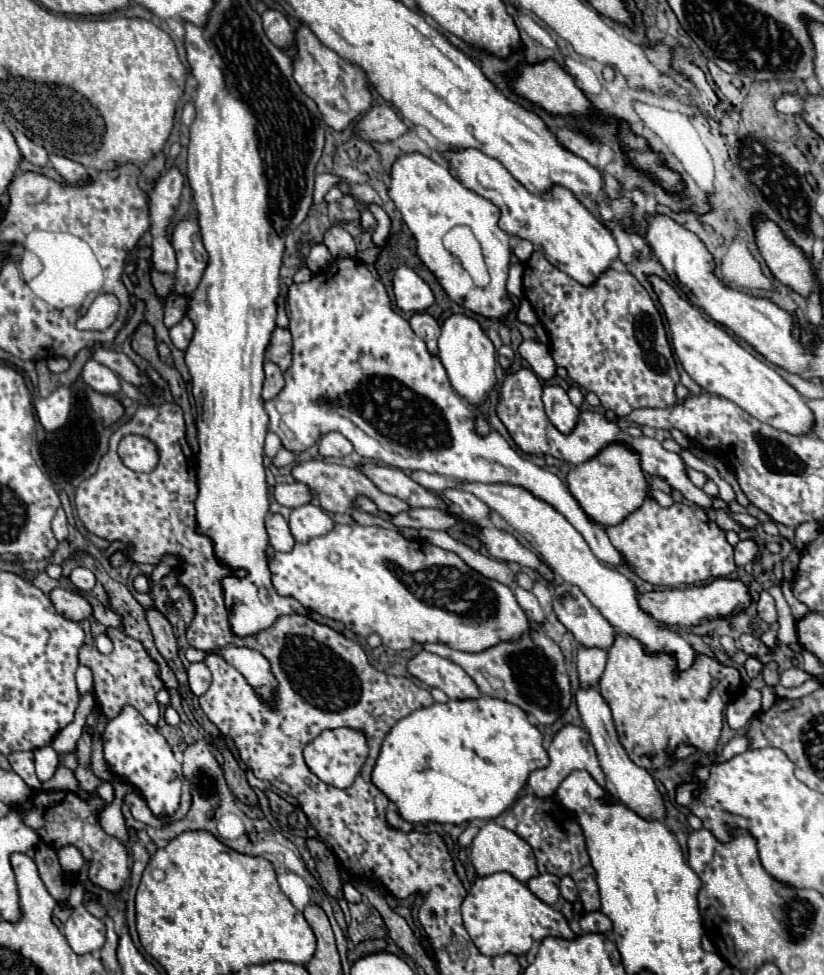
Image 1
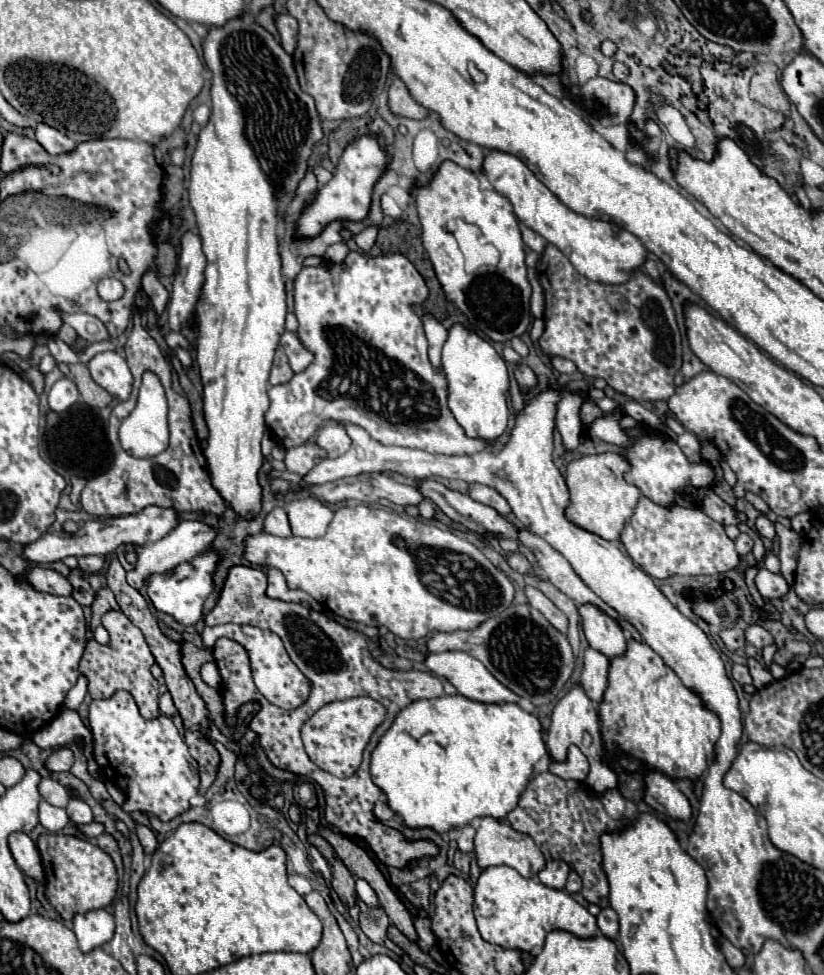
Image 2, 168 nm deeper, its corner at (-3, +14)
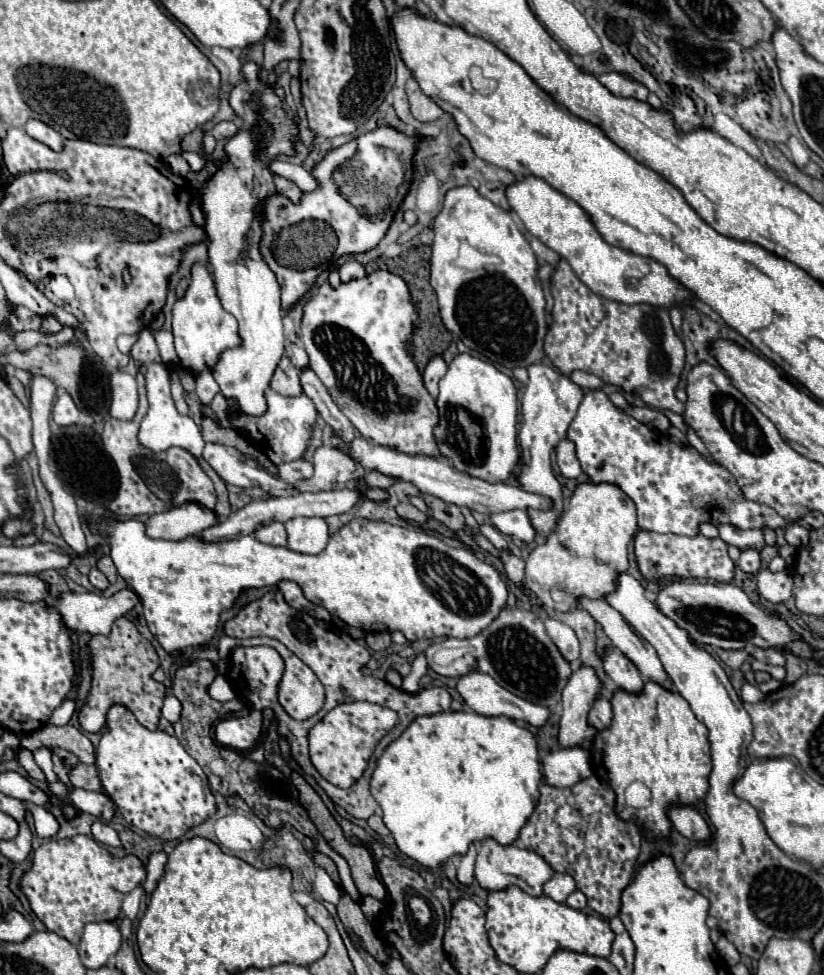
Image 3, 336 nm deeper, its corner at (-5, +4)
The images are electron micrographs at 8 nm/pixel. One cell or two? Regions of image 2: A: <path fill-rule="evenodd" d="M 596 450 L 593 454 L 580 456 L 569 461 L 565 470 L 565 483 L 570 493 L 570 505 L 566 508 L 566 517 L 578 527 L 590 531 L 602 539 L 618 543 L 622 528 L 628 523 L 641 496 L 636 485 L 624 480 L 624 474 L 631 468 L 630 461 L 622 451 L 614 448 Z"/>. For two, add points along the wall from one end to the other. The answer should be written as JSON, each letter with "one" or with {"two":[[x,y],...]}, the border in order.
{"A":"one"}

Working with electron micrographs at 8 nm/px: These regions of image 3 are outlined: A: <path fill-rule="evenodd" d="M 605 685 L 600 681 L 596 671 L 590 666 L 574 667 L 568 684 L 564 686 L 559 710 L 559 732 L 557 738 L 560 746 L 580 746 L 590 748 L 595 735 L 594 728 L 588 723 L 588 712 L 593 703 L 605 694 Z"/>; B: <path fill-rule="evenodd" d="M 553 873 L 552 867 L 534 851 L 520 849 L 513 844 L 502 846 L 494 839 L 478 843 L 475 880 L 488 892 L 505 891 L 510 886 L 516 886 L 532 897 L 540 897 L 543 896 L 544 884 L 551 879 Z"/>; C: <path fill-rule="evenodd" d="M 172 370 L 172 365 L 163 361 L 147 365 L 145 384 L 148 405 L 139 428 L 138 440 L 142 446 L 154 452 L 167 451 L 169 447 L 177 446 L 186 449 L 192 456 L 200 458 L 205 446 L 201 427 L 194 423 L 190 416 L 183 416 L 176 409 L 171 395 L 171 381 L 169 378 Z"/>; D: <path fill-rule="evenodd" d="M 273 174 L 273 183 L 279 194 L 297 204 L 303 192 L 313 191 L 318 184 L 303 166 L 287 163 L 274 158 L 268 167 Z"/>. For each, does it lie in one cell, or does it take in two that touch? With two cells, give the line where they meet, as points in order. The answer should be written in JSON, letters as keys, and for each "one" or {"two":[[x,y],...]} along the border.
{"A":"one","B":"one","C":"one","D":{"two":[[273,174],[280,174],[288,178],[303,191]]}}

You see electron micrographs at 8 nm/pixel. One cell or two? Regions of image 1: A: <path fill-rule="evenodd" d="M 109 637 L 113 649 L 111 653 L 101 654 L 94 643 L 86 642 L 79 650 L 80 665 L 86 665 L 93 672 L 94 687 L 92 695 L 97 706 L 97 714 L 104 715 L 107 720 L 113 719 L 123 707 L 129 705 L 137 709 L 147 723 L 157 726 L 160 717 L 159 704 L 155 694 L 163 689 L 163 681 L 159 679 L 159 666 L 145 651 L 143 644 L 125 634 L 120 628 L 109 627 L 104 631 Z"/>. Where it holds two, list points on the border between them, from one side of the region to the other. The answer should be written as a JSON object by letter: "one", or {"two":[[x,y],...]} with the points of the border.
{"A":"one"}

